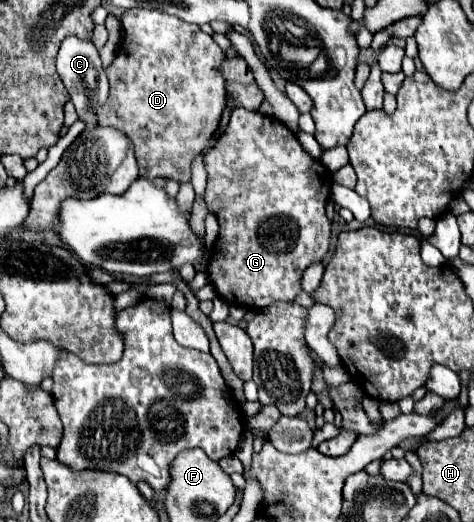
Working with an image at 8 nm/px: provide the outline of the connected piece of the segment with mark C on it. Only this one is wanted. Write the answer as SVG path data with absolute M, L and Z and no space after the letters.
M70 35L60 45L60 51L58 51L58 57L56 57L56 69L58 69L62 83L66 85L68 93L70 93L70 101L74 103L78 117L82 121L86 121L88 127L94 127L100 103L104 103L106 97L108 97L108 79L104 75L104 67L102 67L98 49L94 47L92 41Z

